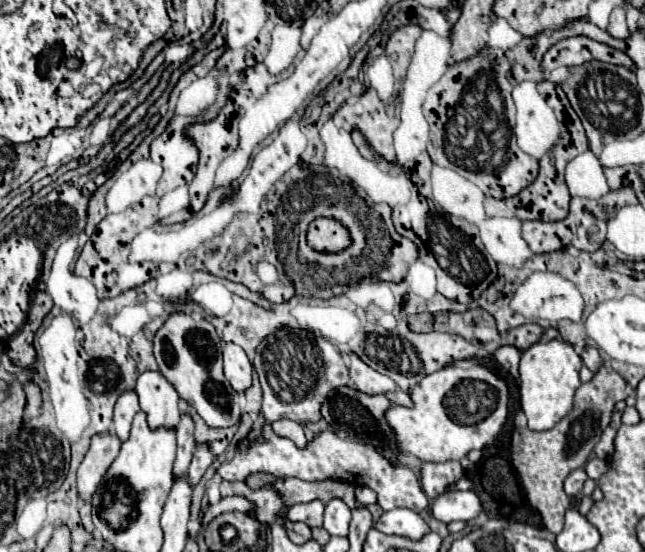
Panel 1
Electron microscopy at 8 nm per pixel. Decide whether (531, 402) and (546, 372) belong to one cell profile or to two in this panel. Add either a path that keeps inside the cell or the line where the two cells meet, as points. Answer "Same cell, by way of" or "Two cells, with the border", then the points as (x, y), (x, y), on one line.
Same cell, by way of (539, 391)

